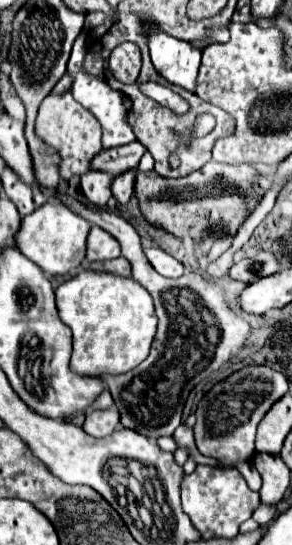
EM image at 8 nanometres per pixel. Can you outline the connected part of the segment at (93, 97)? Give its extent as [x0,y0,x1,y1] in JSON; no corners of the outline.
[67,34,135,148]

